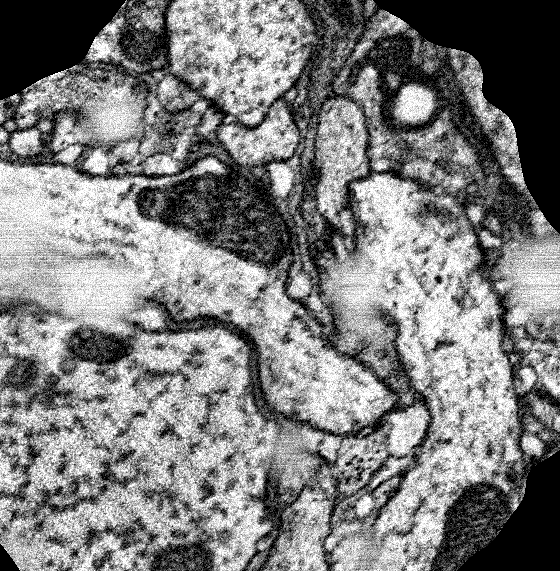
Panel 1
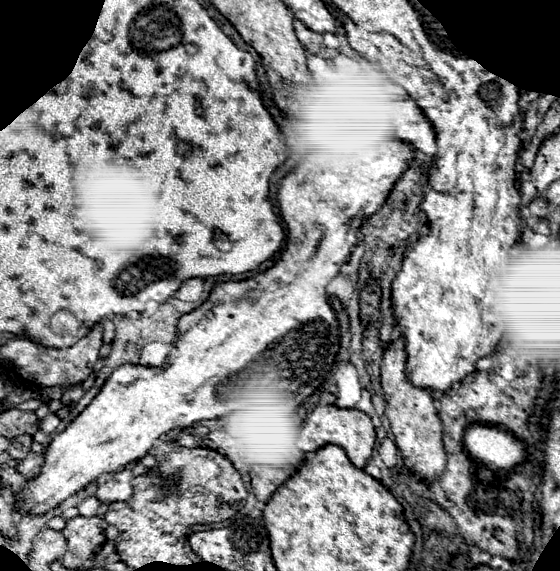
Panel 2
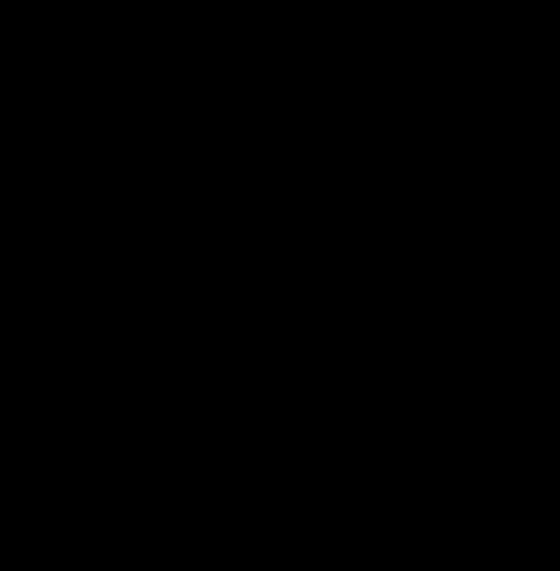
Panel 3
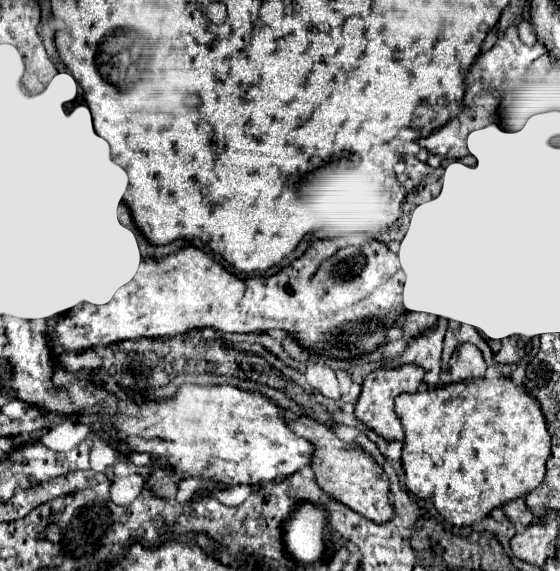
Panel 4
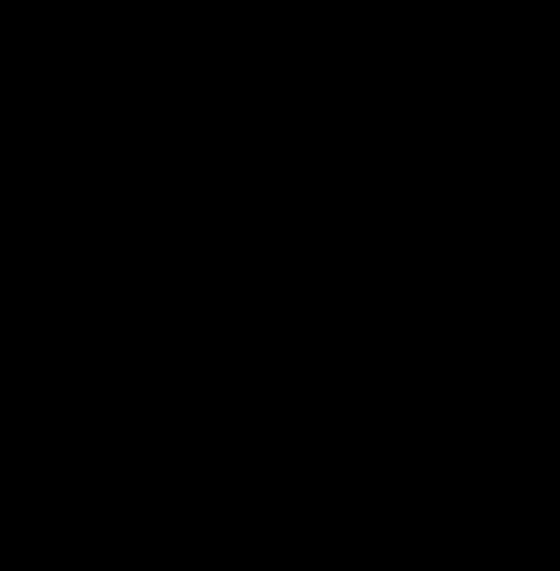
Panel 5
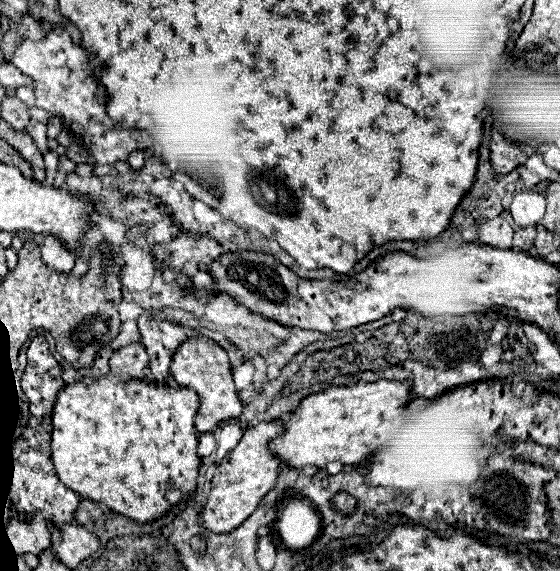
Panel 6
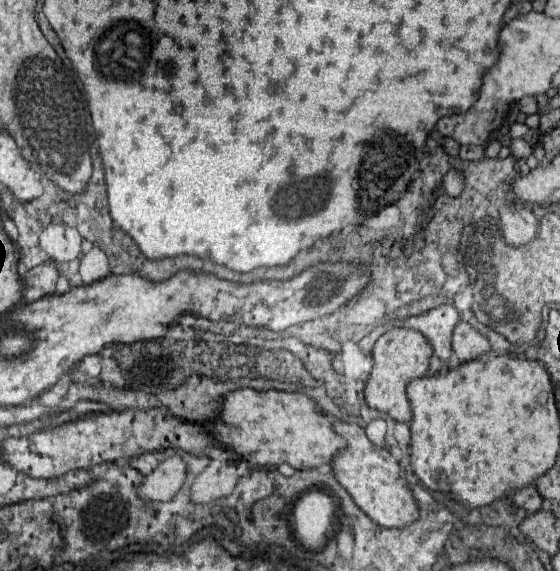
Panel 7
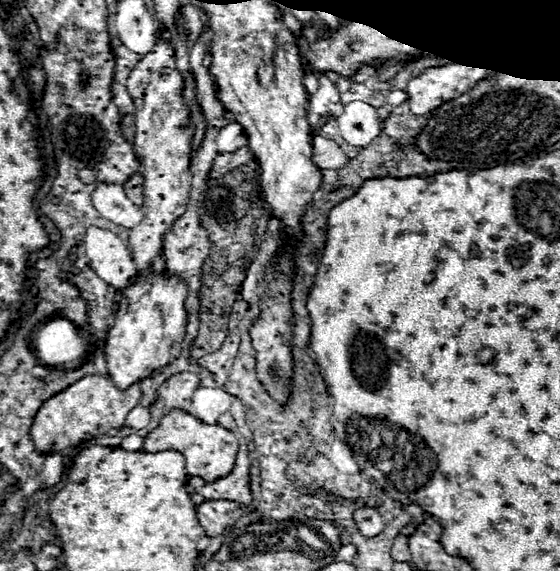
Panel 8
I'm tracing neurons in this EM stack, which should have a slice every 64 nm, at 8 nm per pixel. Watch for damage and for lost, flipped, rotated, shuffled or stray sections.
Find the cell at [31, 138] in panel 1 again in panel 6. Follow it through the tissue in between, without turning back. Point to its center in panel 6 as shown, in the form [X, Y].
[53, 251]

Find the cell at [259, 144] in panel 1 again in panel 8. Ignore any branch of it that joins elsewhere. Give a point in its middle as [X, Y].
[210, 452]

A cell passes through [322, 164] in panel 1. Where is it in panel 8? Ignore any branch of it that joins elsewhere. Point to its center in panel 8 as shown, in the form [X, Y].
[90, 409]

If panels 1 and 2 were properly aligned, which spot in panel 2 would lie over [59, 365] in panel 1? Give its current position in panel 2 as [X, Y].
[90, 267]

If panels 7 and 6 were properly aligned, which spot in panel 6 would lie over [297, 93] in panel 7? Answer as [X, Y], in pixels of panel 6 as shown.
[276, 91]

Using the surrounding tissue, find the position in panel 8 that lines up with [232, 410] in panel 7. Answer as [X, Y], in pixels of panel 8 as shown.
[171, 272]

